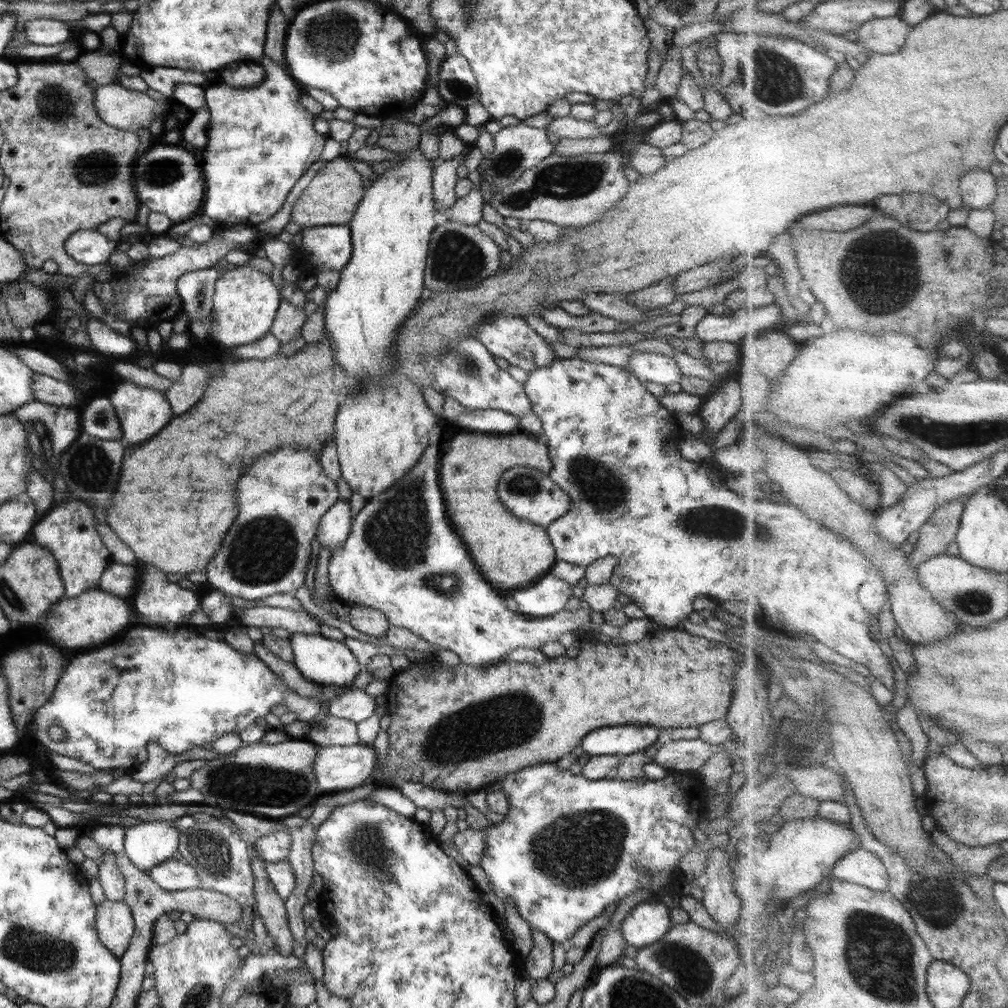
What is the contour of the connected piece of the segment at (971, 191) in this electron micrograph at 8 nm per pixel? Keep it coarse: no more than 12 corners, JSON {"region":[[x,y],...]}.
{"region":[[989,170],[967,174],[961,184],[966,205],[988,209],[999,196]]}

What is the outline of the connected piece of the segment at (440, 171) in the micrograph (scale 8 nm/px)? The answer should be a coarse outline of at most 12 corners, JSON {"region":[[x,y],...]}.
{"region":[[466,152],[433,166],[433,198],[439,210],[457,201],[456,170]]}

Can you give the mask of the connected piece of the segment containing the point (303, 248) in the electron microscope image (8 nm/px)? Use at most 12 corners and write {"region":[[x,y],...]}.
{"region":[[348,225],[301,229],[303,276],[341,271],[353,248]]}

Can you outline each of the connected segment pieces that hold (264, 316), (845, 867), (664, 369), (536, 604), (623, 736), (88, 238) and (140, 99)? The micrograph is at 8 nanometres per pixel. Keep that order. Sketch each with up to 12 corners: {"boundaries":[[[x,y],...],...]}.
{"boundaries":[[[222,272],[212,340],[222,348],[269,334],[281,299],[273,276]],[[848,853],[833,880],[891,889],[891,874],[877,853]],[[635,352],[623,368],[667,387],[683,377],[671,357]],[[550,572],[514,592],[516,612],[544,618],[567,608],[572,587]],[[647,724],[610,725],[579,745],[591,756],[627,755],[662,738]],[[79,230],[65,251],[80,264],[109,262],[118,242],[97,230]],[[117,83],[97,85],[100,118],[126,132],[174,114],[174,100]]]}

